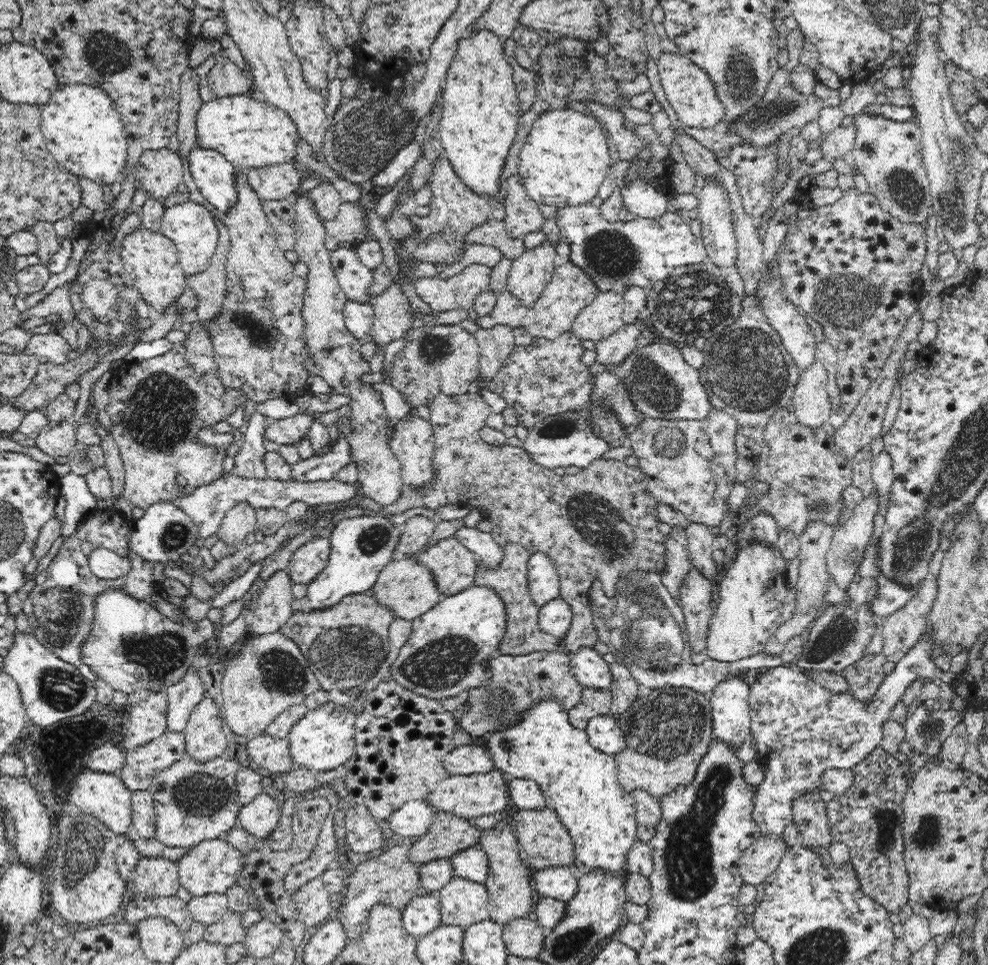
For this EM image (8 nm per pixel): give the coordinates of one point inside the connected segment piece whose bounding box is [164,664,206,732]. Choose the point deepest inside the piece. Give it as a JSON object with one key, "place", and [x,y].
{"place":[182,697]}

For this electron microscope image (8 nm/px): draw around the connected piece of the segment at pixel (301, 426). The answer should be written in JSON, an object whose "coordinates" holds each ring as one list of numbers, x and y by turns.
{"coordinates":[[307,412,282,418,268,425,265,429,264,439,278,444,298,444,309,435,312,416]]}

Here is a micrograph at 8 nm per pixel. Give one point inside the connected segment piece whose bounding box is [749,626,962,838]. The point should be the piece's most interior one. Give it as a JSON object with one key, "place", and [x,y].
{"place":[800,730]}

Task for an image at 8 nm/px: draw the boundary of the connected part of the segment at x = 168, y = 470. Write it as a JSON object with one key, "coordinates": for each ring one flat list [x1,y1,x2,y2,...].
{"coordinates":[[199,320,191,324,191,326,192,329,188,335,184,336,184,340,180,343,173,344,173,347,167,353,139,363,126,363,124,366,113,371,109,386,107,387,107,391,109,392,109,403,106,405,105,409,106,412,108,412,108,416,110,416,113,438,118,445,126,473,126,490,124,490,124,496,126,496,126,500,131,502,134,507,138,506,138,508,143,508,144,510,154,503,159,503,160,501,173,501,175,498,192,494,196,488,210,484,226,474,224,470,224,458,227,456,225,447,202,444,200,443,199,436,203,430,210,430,215,424,218,424,218,422,227,421,226,419,231,414,234,414,240,406,244,407,248,400,246,393,236,389,226,388,226,386,222,384,212,341,210,341,208,331,204,328,204,323]]}

